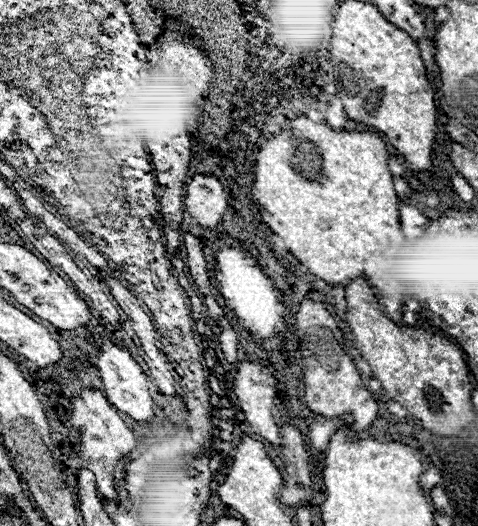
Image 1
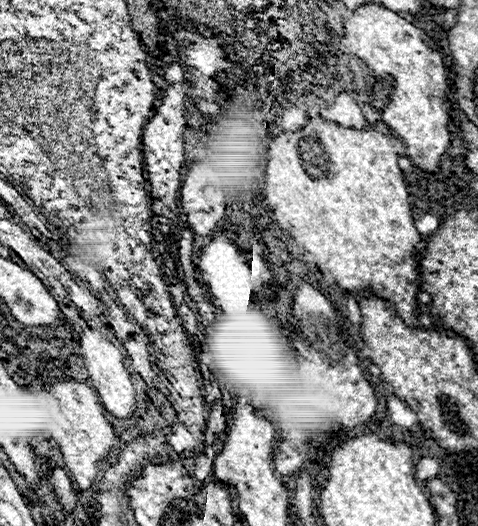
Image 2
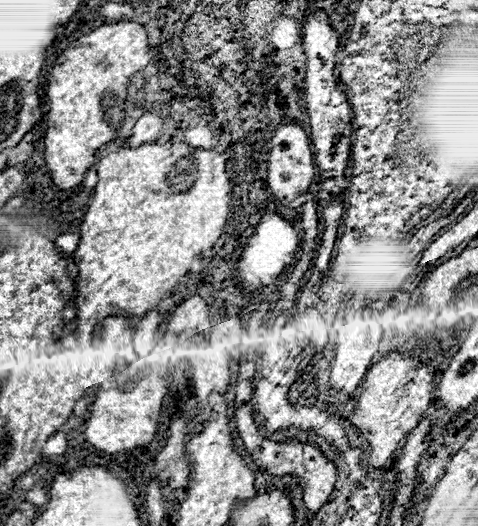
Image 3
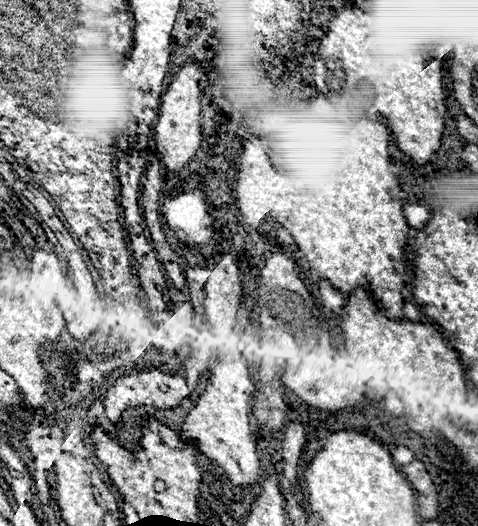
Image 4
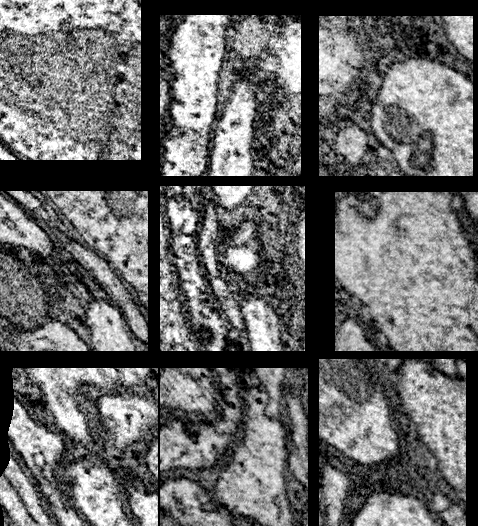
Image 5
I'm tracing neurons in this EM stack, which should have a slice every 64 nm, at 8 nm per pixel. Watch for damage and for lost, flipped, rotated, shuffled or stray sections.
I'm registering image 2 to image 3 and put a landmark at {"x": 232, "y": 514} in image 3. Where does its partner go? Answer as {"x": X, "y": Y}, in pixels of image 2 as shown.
{"x": 228, "y": 492}

